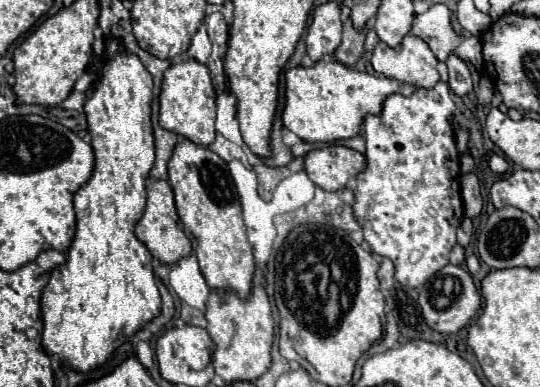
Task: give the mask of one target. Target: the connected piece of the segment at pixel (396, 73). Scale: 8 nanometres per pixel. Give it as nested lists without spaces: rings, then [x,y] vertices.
[[[408,34],[398,48],[378,42],[370,62],[378,74],[412,84],[416,88],[434,88],[434,84],[440,80],[436,72],[436,56],[424,40],[412,34]]]

